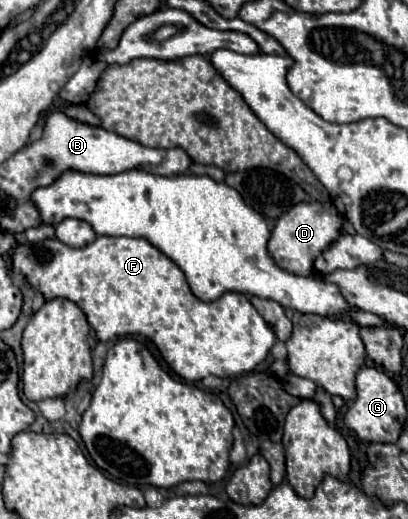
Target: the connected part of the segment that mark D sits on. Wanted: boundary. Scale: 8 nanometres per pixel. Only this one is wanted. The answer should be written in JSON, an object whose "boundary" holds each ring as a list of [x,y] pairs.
{"boundary":[[[298,203],[278,219],[268,241],[268,251],[282,269],[296,275],[310,275],[312,263],[318,257],[318,253],[342,235],[342,221],[342,215],[332,203]]]}

